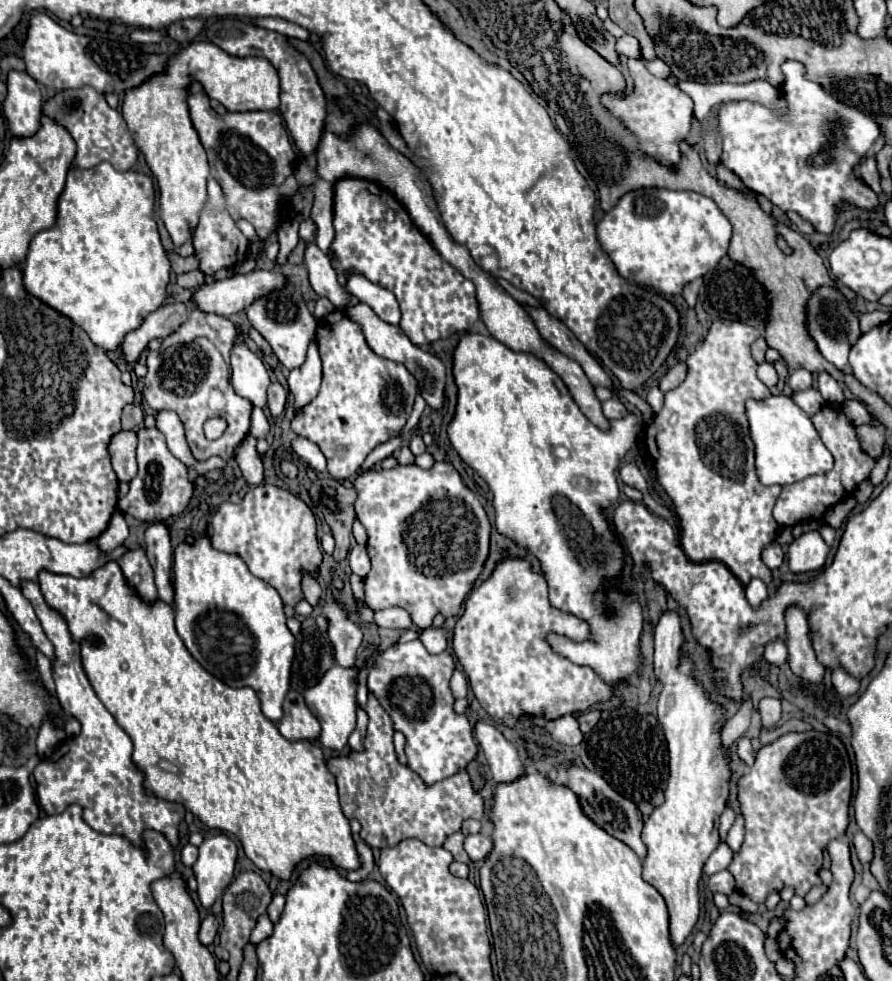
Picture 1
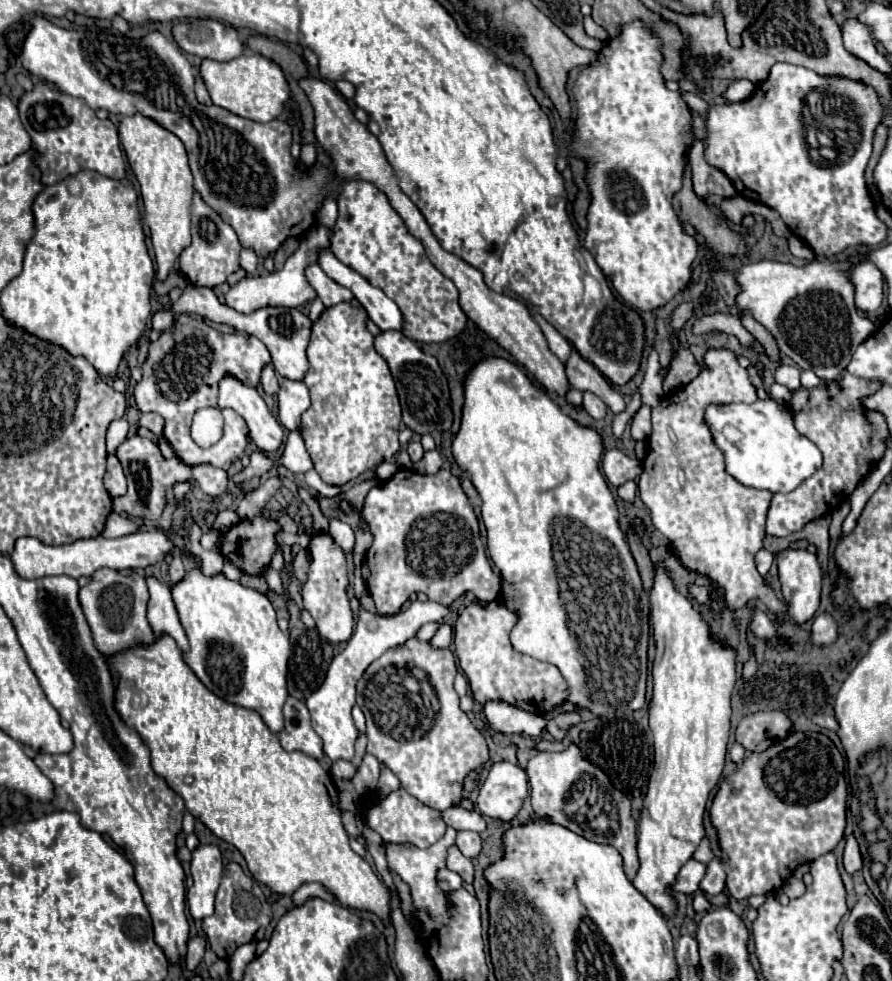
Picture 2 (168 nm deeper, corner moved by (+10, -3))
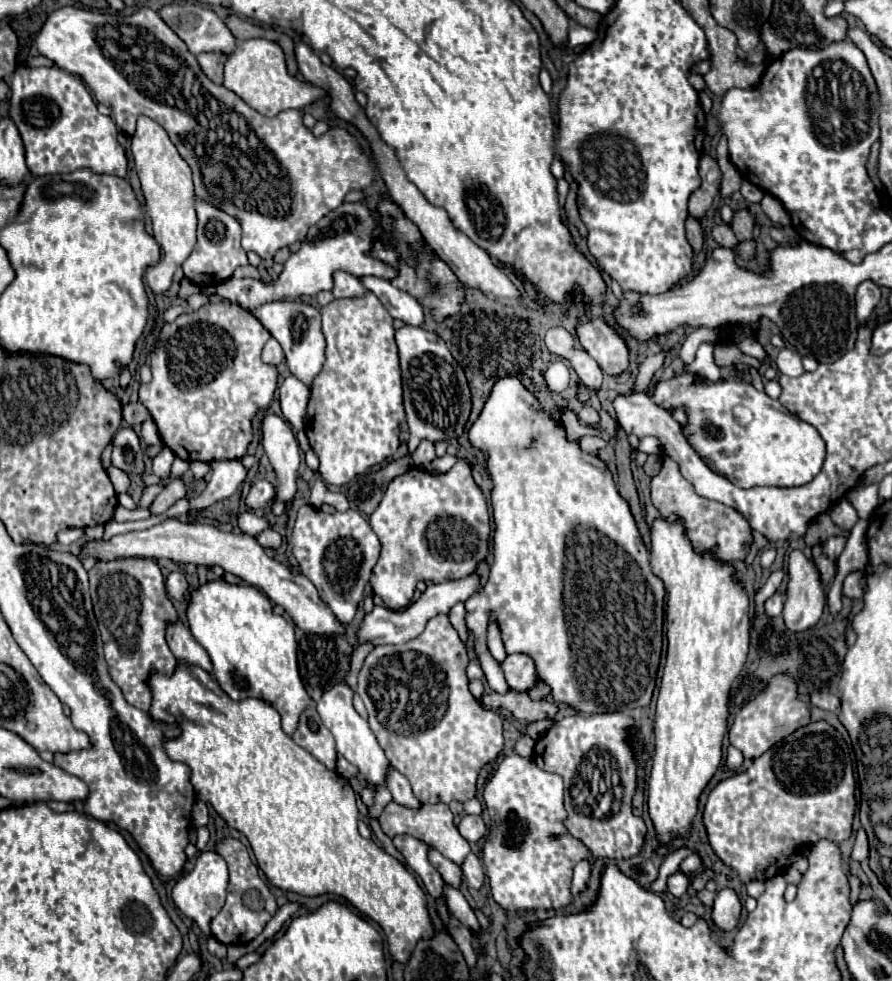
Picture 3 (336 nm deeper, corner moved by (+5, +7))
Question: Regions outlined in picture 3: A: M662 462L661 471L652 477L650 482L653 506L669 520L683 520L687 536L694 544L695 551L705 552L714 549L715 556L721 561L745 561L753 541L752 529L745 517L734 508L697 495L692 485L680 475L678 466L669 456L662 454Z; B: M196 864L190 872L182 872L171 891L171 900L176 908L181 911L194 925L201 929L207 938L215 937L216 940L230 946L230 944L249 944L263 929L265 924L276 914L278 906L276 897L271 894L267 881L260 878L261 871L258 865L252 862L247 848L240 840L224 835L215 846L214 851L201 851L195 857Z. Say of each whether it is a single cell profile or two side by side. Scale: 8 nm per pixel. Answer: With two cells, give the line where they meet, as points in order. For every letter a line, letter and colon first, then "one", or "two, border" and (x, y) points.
A: one
B: two, border (214, 851), (226, 863), (227, 887), (224, 904), (210, 922), (212, 936)

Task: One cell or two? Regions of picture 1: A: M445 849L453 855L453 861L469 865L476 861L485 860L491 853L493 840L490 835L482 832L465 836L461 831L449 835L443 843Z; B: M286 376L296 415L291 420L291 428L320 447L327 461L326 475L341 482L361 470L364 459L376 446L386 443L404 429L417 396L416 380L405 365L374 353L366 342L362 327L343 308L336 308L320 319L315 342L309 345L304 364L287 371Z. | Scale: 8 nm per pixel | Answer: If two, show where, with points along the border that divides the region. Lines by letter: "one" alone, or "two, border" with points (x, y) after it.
A: two, border (465, 836), (462, 846), (472, 862)
B: two, border (315, 341), (321, 360), (321, 383), (317, 395), (296, 415)

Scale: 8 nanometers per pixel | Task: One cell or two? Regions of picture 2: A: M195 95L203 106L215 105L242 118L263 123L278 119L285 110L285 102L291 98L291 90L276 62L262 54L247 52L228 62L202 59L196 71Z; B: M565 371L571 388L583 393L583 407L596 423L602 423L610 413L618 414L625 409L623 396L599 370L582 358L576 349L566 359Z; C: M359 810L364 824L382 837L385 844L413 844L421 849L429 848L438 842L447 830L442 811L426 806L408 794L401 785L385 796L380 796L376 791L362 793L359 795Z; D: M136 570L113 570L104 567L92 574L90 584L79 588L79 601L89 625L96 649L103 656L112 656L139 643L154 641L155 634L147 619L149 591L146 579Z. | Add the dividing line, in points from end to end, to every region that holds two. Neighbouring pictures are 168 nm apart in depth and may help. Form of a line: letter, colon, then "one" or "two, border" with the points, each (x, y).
A: two, border (196, 76), (203, 81), (213, 104)
B: two, border (582, 392), (590, 391), (597, 395), (610, 412)
C: one
D: one

